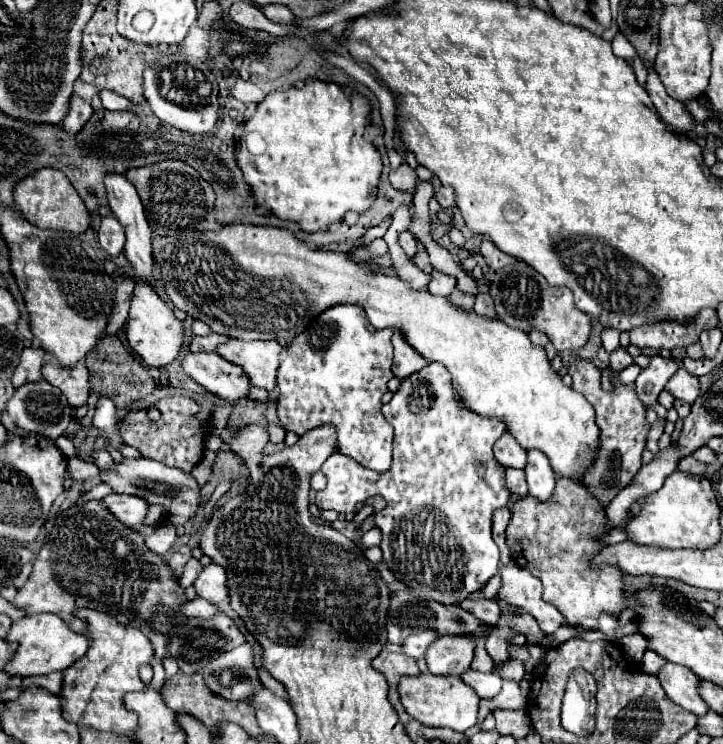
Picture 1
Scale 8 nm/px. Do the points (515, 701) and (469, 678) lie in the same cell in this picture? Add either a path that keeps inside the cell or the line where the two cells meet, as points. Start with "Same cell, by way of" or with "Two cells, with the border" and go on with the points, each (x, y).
Two cells, with the border (482, 699), (495, 698), (495, 696), (497, 696), (497, 694), (501, 692), (502, 679)

